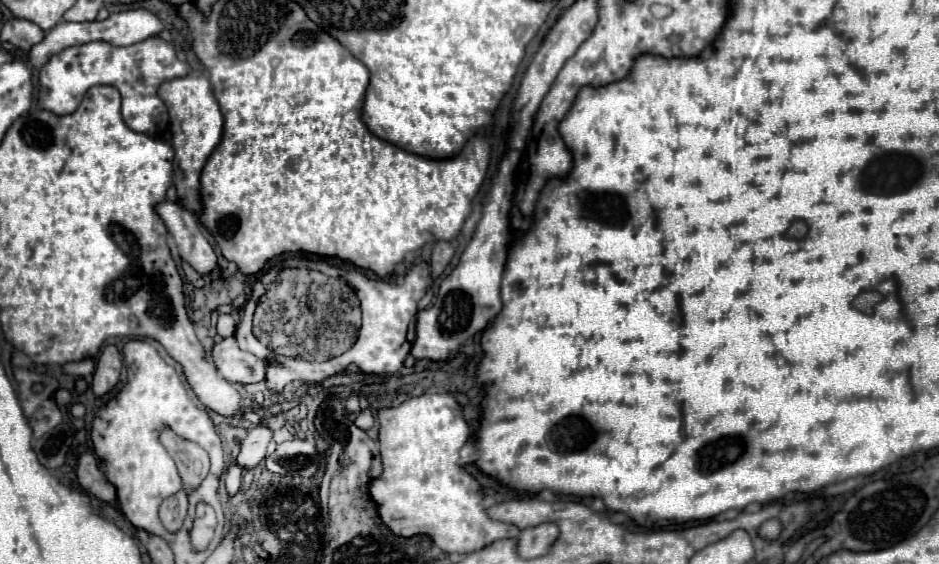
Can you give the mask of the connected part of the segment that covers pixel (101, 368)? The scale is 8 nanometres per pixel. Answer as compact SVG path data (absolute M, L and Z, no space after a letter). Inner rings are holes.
M105 345L99 361L97 361L97 367L95 367L95 373L93 373L93 391L97 397L105 395L107 391L111 391L119 377L121 377L121 367L123 367L123 361L121 361L121 353L117 351L115 345Z

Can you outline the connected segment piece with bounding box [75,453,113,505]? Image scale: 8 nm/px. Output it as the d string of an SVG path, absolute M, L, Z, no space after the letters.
M81 453L77 457L77 465L75 465L75 473L77 473L77 481L79 485L95 495L101 501L107 501L113 505L113 493L111 493L111 485L105 481L103 469L99 467L99 461L91 455L91 453Z

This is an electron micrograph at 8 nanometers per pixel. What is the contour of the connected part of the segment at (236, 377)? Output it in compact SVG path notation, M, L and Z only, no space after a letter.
M235 337L215 343L211 357L221 377L231 383L259 383L265 379L265 363L255 355L241 351L235 343Z

